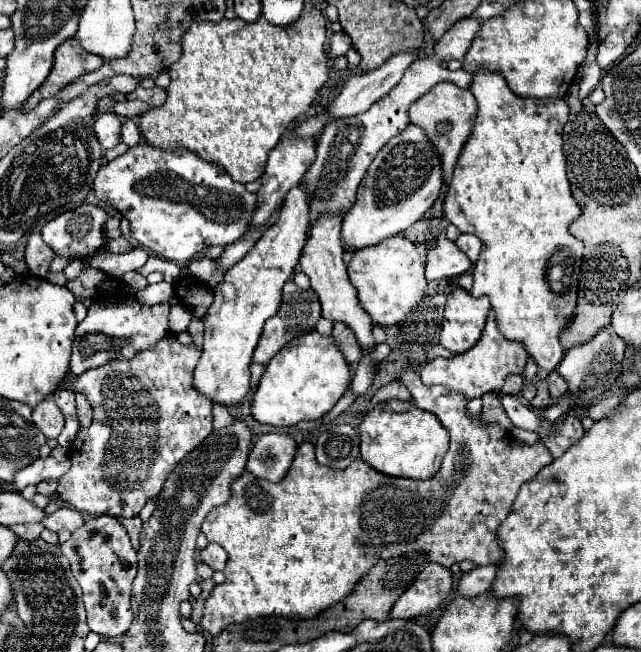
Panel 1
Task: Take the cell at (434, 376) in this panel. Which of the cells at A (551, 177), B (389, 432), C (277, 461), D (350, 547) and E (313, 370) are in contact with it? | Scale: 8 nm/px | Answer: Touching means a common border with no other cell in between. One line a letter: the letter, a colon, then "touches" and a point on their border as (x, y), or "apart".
A: touches (505, 336)
B: apart
C: apart
D: touches (443, 385)
E: apart

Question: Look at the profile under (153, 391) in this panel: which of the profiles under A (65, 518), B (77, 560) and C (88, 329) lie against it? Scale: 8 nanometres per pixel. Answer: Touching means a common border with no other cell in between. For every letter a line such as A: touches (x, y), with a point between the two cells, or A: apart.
A: touches (78, 510)
B: touches (108, 514)
C: touches (121, 359)

